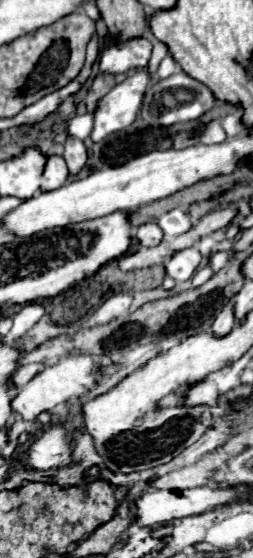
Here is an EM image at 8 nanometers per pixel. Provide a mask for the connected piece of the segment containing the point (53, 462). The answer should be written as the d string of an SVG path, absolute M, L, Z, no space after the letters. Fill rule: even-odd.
M60 424L50 426L50 430L46 430L42 438L36 438L36 442L32 444L28 452L28 466L36 470L48 470L48 468L66 466L74 462L70 456L72 450L68 444L70 442L66 440L64 426Z

